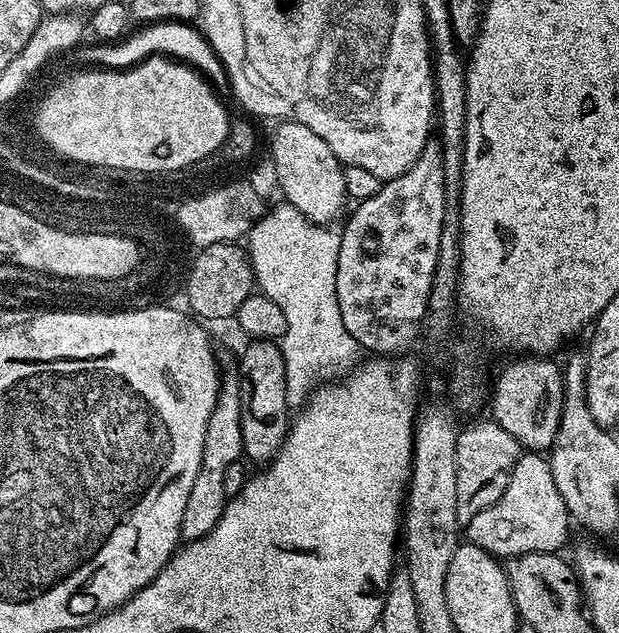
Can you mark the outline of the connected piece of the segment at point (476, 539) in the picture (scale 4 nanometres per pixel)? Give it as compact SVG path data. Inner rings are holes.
M526 452L515 463L511 471L511 479L507 479L507 487L503 487L503 495L487 507L487 511L479 511L479 515L468 518L463 533L468 544L479 547L493 554L498 559L516 559L528 553L555 553L564 550L569 541L569 525L571 518L563 503L563 495L559 495L559 487L555 487L555 475L551 475L548 460L540 452Z

